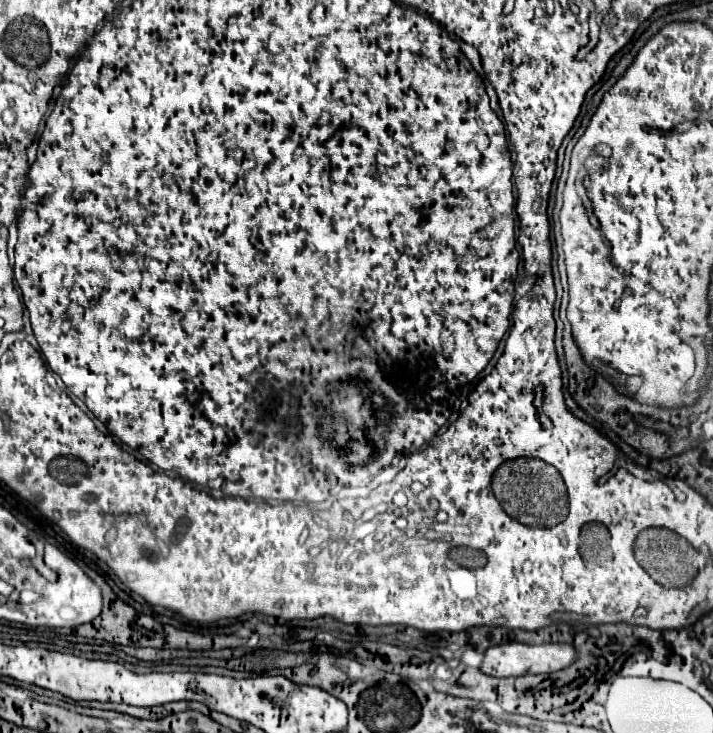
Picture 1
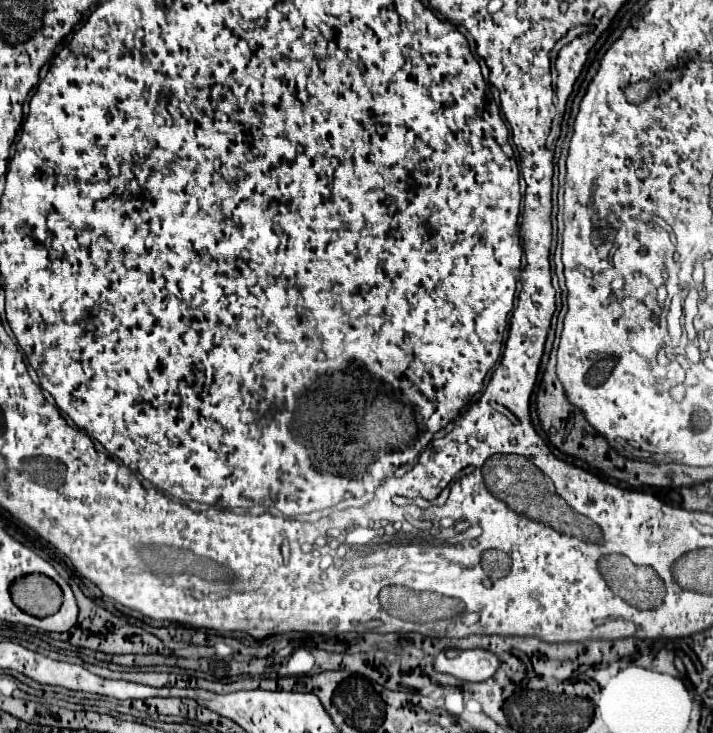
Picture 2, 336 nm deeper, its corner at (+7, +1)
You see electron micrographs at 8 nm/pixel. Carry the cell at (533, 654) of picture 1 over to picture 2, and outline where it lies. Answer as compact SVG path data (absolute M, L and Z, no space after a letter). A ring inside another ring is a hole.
M442 650L436 660L434 668L444 674L452 674L464 682L484 682L494 676L500 668L500 658L488 650Z

